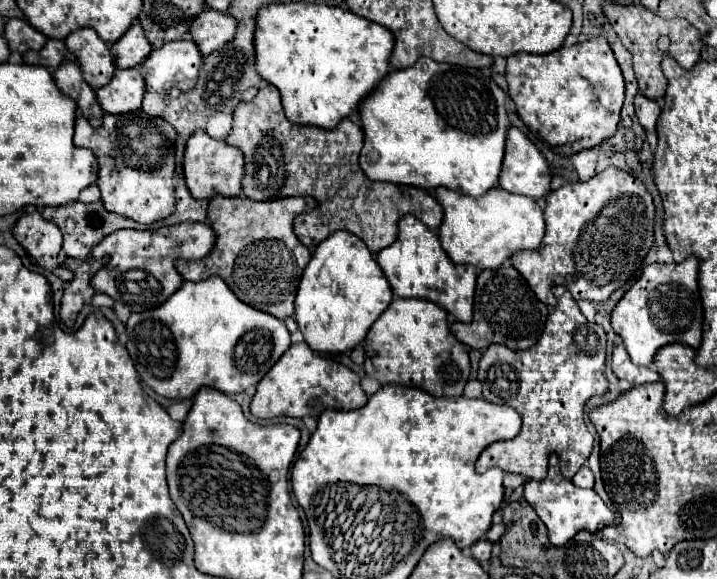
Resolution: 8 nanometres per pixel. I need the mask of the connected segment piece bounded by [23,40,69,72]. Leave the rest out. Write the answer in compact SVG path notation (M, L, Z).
M47 40L47 44L39 52L25 52L23 60L29 62L29 64L41 64L49 72L53 72L61 62L67 60L67 56L69 56L69 52L67 52L63 42Z

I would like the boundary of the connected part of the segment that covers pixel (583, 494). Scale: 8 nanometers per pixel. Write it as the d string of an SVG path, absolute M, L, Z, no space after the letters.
M549 456L549 474L543 480L529 480L525 482L525 500L533 506L537 516L543 520L549 532L549 542L553 546L567 544L579 530L595 532L601 524L609 524L613 520L613 512L605 506L595 490L577 488L571 480L563 478L559 470L557 456Z

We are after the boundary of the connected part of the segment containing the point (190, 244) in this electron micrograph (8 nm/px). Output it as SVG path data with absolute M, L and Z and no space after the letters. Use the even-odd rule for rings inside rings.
M183 222L157 230L117 230L91 250L91 254L109 254L109 262L93 276L91 286L95 292L103 292L115 302L129 306L131 312L157 308L183 284L175 270L175 260L205 258L213 242L215 234L211 226L201 222Z

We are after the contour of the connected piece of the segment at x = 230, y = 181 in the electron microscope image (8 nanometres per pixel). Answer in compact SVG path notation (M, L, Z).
M203 130L193 132L193 136L185 144L185 154L183 154L183 176L185 184L195 200L203 198L213 198L213 196L227 196L235 198L241 192L241 178L243 178L243 156L241 150L225 144L223 140L213 140L209 138Z

